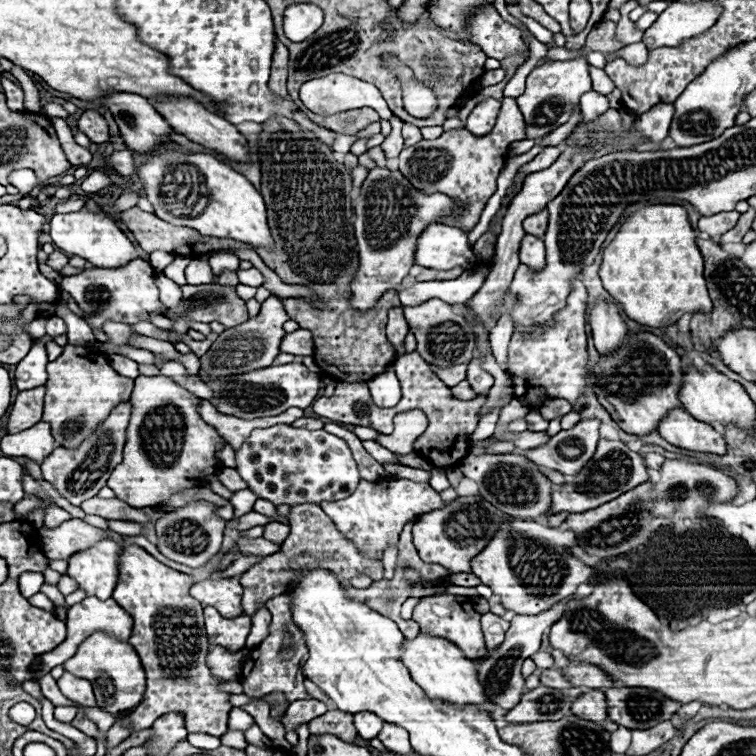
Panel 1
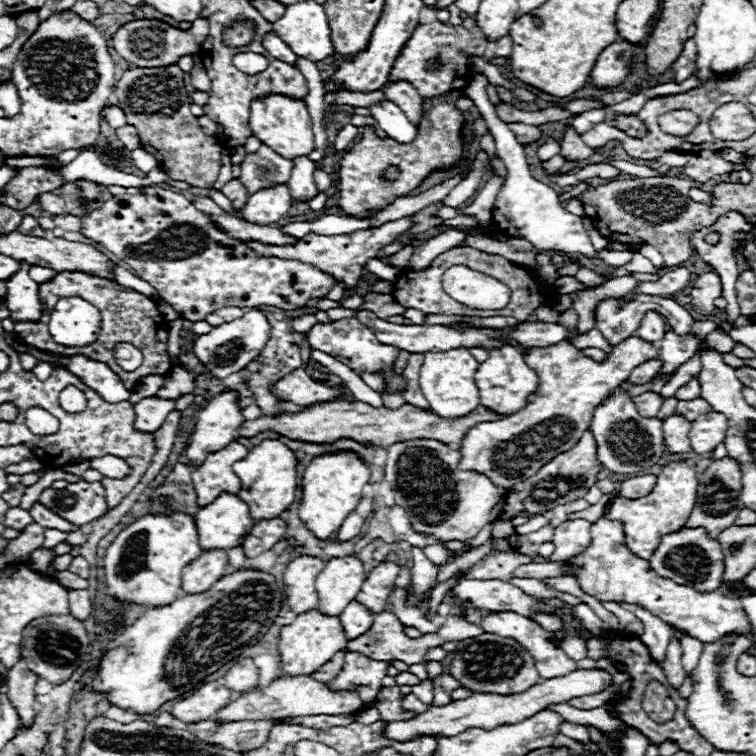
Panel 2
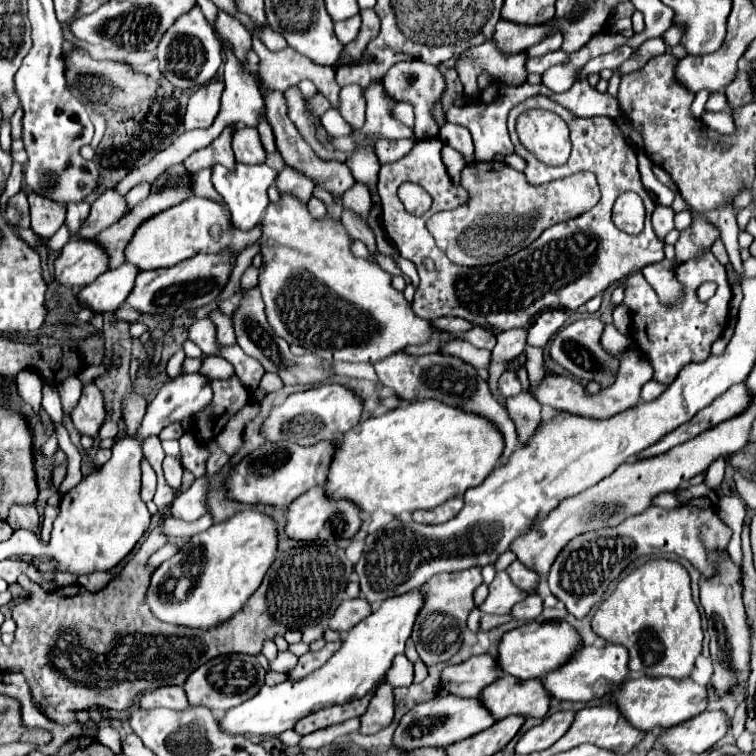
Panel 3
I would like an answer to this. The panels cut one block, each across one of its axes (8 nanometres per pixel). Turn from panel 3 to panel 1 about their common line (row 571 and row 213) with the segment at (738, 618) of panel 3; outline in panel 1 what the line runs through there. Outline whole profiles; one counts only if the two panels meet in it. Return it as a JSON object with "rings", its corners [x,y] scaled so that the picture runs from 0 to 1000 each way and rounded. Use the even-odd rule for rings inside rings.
{"rings":[[[955,280],[955,283],[942,283],[942,286],[929,286],[923,291],[923,304],[934,307],[939,312],[947,310],[958,310],[960,304],[966,304],[966,299],[971,299],[971,294],[976,291],[976,280]]]}

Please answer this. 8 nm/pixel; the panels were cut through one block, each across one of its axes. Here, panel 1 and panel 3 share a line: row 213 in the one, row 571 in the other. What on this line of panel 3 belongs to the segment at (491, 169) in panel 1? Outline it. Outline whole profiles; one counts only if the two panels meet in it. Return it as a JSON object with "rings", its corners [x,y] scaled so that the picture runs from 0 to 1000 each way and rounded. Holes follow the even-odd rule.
{"rings":[[[627,749],[606,759],[579,759],[563,770],[556,780],[561,786],[561,799],[550,815],[545,831],[545,847],[563,881],[593,876],[611,854],[611,839],[616,833],[616,817],[630,804],[624,786],[638,772],[638,751]]]}

